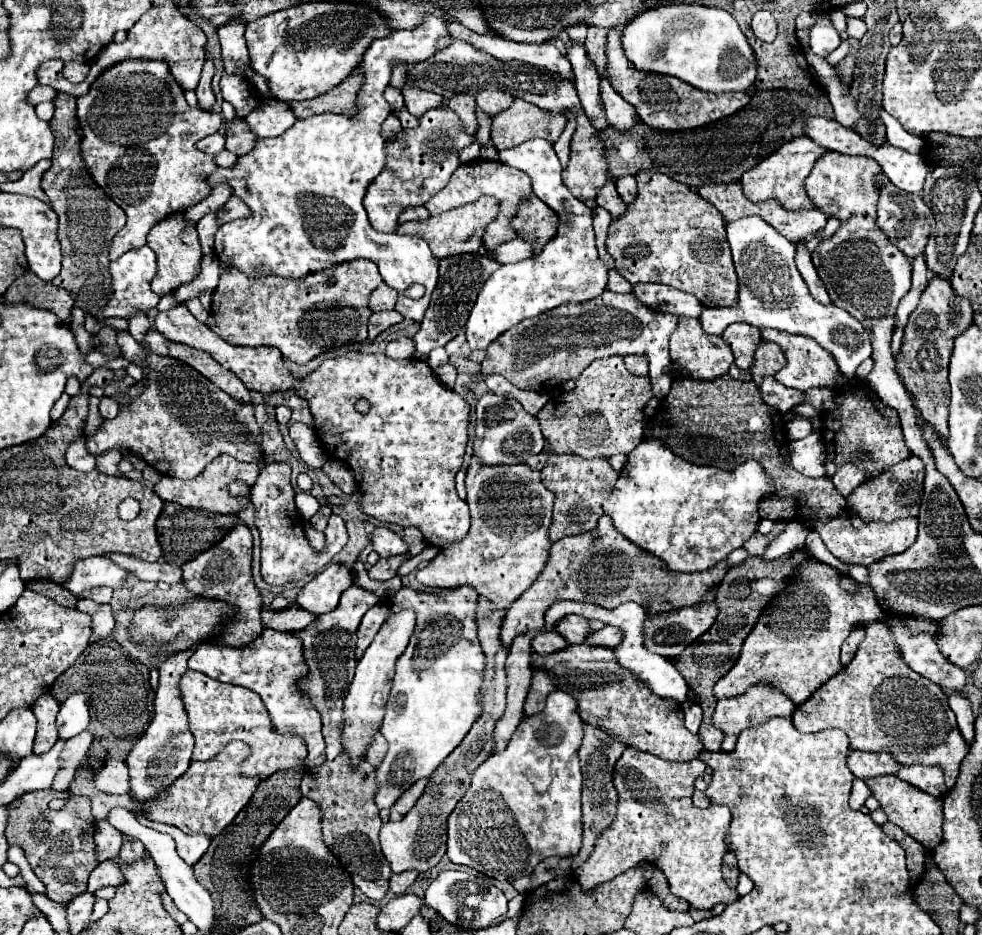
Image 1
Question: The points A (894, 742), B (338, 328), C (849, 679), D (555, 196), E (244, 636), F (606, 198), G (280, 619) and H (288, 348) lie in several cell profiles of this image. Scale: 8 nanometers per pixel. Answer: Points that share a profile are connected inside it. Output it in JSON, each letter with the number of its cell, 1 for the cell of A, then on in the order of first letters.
{"A":1,"B":2,"C":1,"D":3,"E":4,"F":5,"G":6,"H":2}

